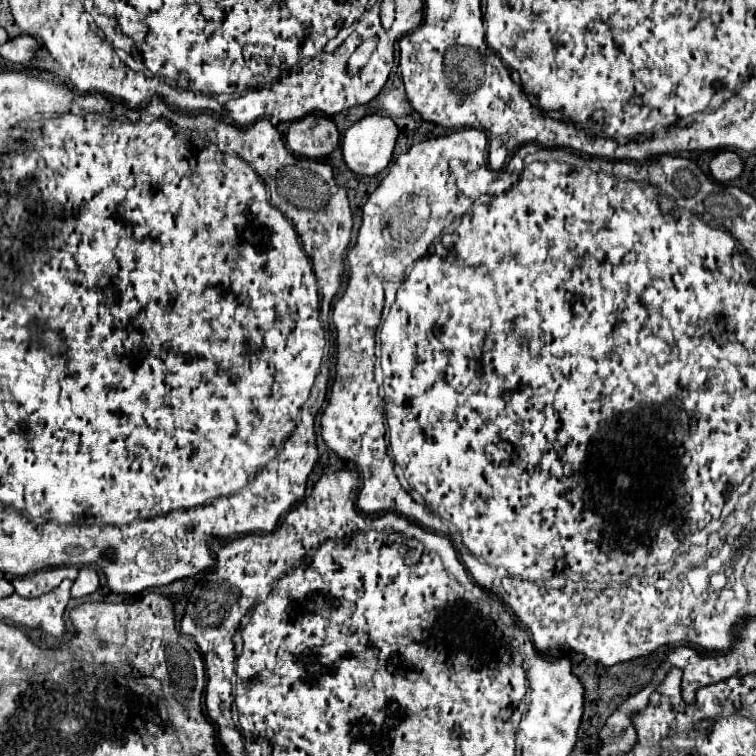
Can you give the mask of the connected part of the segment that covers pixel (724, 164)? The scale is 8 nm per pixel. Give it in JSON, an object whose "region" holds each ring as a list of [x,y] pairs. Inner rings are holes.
{"region":[[[719,151],[711,161],[711,175],[719,183],[737,179],[743,173],[743,159],[735,151]]]}

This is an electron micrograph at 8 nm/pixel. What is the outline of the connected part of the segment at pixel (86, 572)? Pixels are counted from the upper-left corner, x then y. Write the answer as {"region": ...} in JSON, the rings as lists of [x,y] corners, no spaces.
{"region":[[[83,567],[83,569],[79,571],[79,577],[73,581],[71,597],[85,597],[85,595],[97,591],[97,587],[99,587],[97,571],[91,569],[91,567]]]}

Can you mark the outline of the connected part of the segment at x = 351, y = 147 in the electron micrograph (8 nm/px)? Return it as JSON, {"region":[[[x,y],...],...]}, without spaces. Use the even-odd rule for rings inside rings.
{"region":[[[367,115],[343,133],[341,149],[343,149],[345,163],[359,175],[377,175],[383,169],[387,169],[387,165],[391,163],[397,137],[399,137],[399,127],[395,125],[393,119],[381,115]]]}

